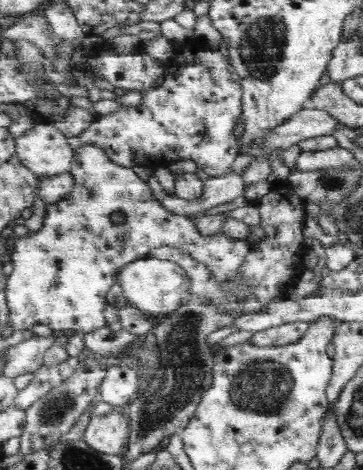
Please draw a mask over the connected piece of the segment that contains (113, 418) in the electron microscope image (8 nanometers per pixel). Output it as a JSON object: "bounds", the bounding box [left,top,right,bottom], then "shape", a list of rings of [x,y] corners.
{"bounds":[84,408,130,454],"shape":[[[115,408],[107,415],[94,415],[87,427],[84,441],[98,454],[121,454],[130,433],[127,419]]]}

